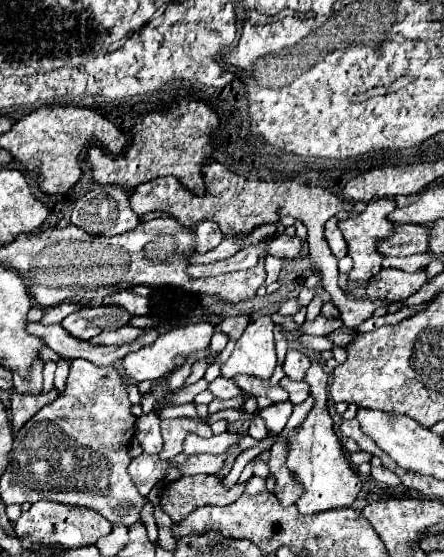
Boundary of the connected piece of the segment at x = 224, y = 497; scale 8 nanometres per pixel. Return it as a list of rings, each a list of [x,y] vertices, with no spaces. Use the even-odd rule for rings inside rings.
[[[179,477],[177,481],[163,487],[161,493],[161,509],[179,523],[185,519],[193,509],[213,503],[233,503],[243,493],[245,483],[233,485],[233,489],[223,489],[219,477]]]

